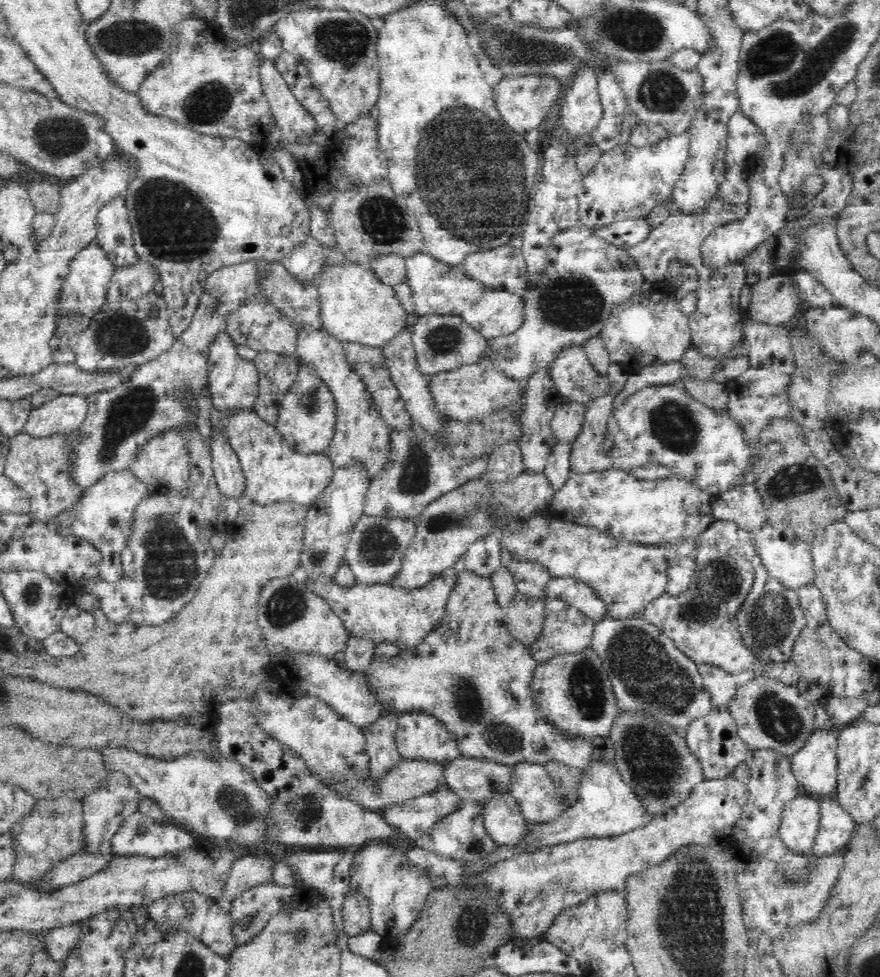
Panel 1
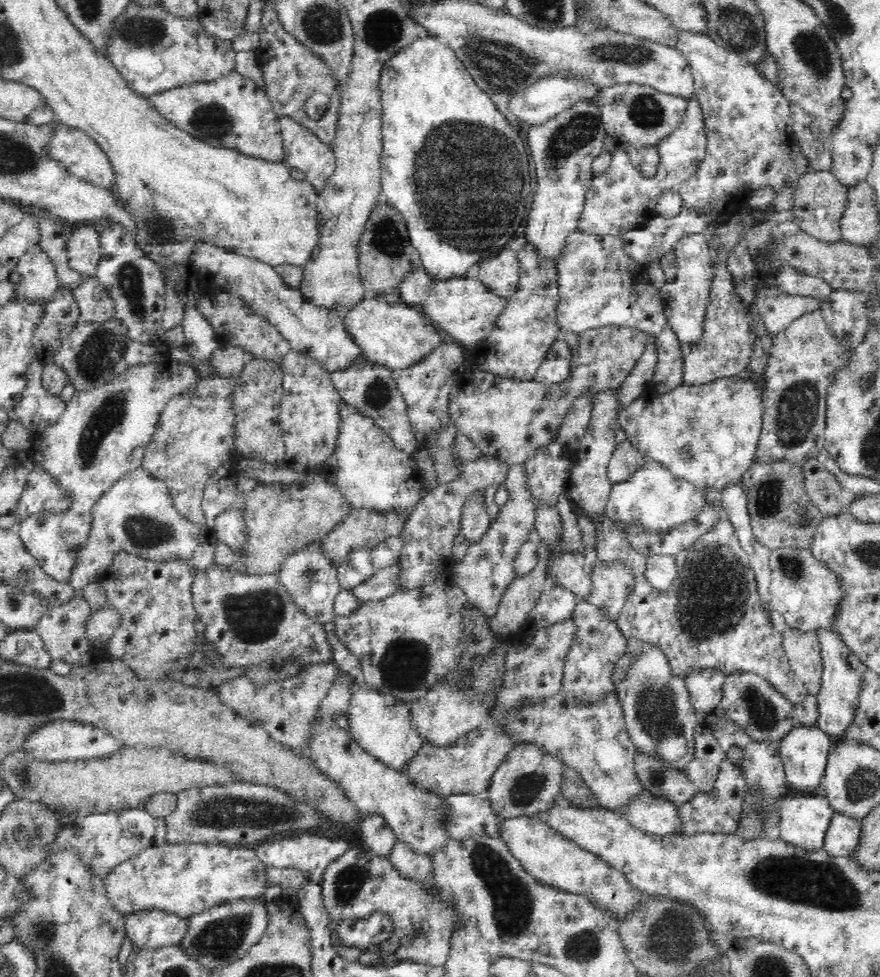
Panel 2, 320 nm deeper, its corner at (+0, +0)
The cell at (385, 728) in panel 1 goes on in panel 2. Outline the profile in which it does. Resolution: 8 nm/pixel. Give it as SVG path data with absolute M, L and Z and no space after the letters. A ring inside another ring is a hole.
M374 813L363 817L359 826L360 844L372 849L379 856L389 858L391 848L396 842L392 827L386 823L384 816Z

